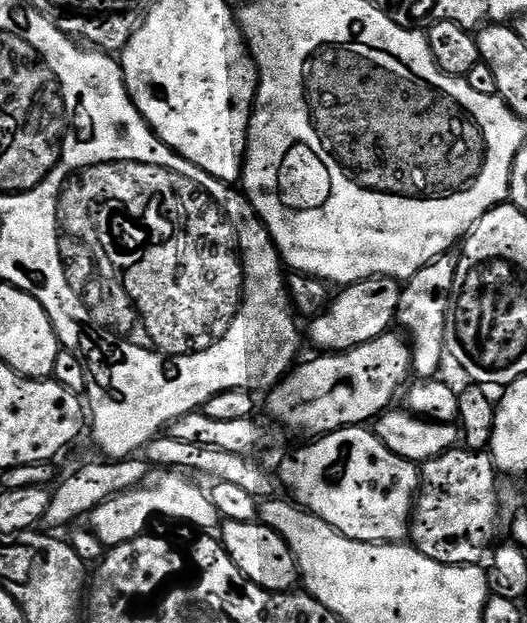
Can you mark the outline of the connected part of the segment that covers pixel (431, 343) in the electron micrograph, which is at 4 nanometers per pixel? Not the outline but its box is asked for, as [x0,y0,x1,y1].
[396,252,457,378]

